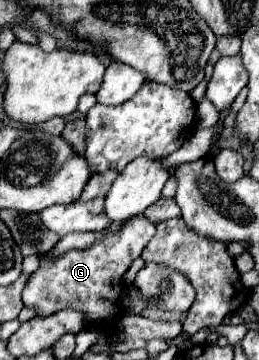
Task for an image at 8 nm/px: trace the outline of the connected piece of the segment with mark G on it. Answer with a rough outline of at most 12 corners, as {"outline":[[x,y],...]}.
{"outline":[[140,214],[84,250],[54,258],[24,286],[40,316],[74,308],[116,320],[126,264],[156,226]]}

